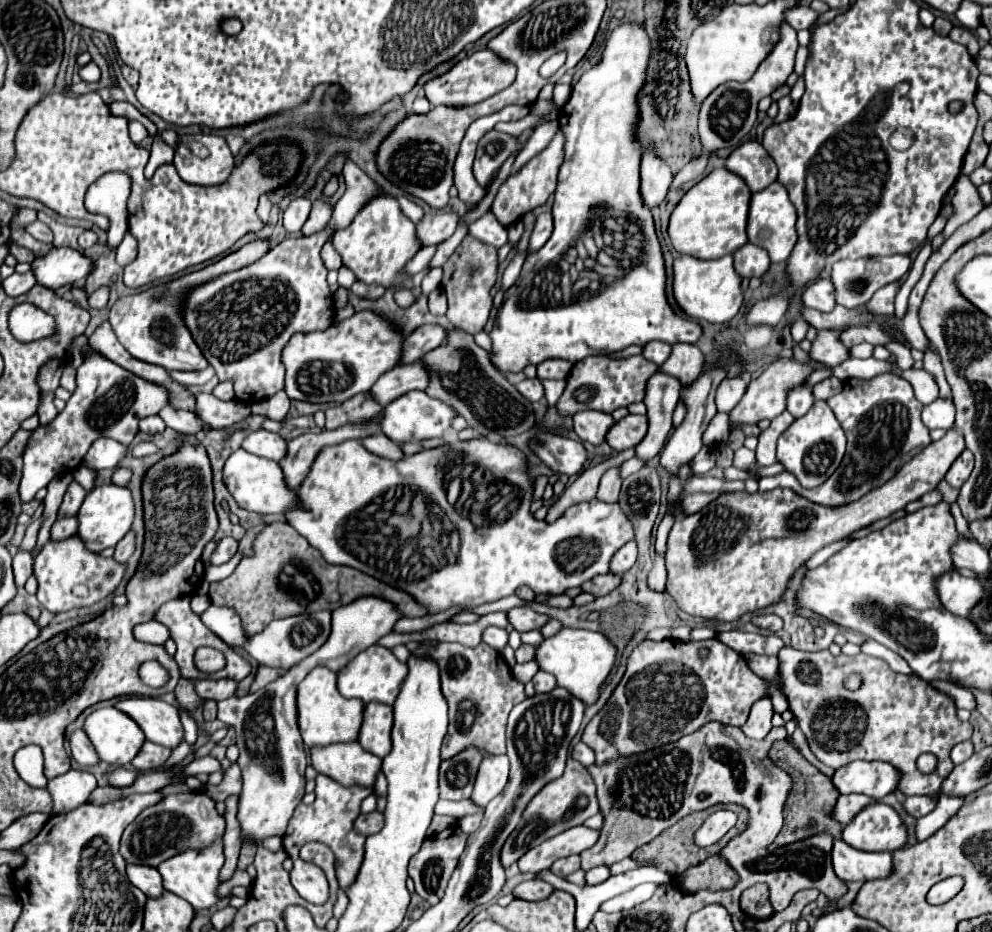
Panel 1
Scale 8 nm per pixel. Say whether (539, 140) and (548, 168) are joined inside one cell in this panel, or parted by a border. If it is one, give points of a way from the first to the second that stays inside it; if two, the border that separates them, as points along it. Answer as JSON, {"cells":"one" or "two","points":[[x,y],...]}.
{"cells":"two","points":[[513,172],[519,171],[532,157],[544,151],[559,130]]}

